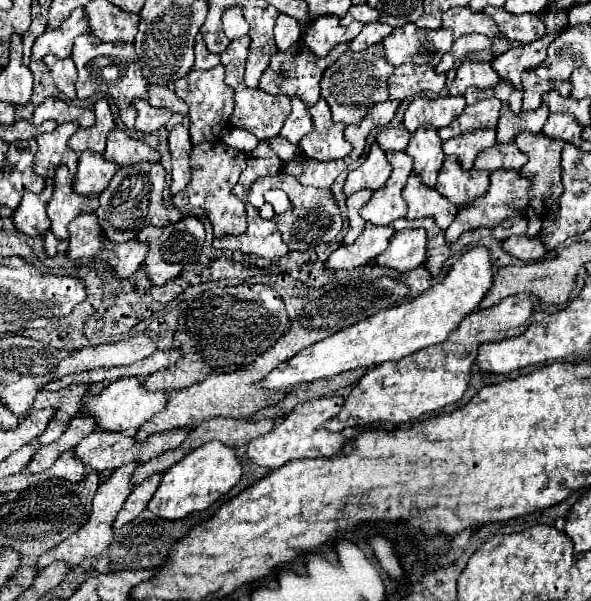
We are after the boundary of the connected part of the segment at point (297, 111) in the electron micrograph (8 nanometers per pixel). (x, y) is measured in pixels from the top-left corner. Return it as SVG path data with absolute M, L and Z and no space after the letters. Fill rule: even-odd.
M291 99L291 113L289 117L285 119L285 125L281 129L281 137L287 139L289 143L297 145L311 129L313 129L313 123L311 123L311 115L307 111L307 105L303 105L303 101L299 99Z

